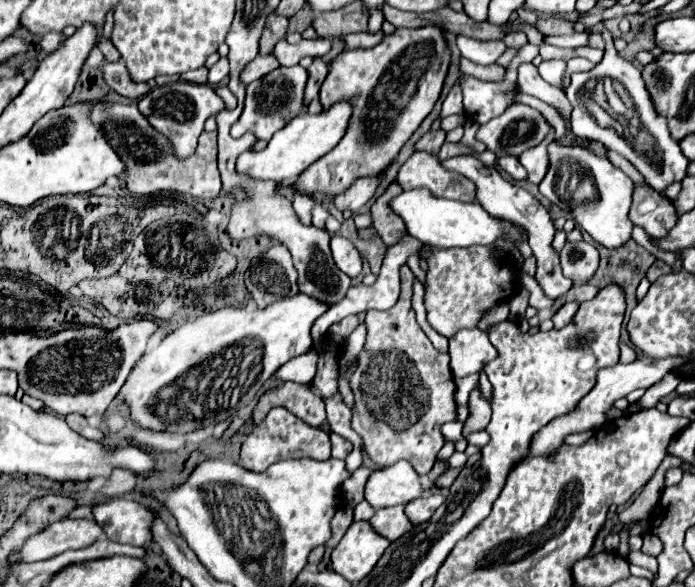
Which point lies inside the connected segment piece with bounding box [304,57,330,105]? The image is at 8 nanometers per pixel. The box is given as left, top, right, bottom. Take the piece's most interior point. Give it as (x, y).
(318, 70)

